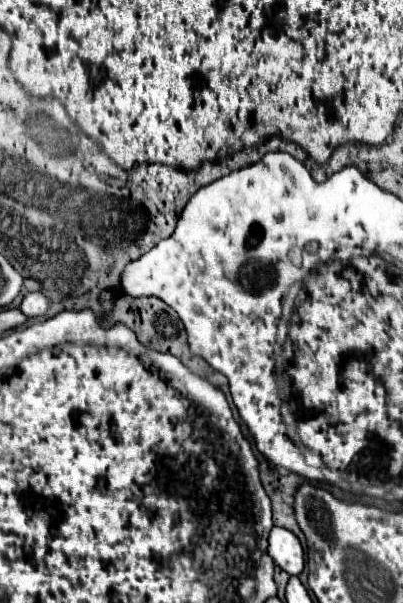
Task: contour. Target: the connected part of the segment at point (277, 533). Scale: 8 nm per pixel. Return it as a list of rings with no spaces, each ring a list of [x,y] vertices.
[[[274,526],[268,538],[268,554],[288,574],[300,574],[304,568],[304,550],[296,534]]]

